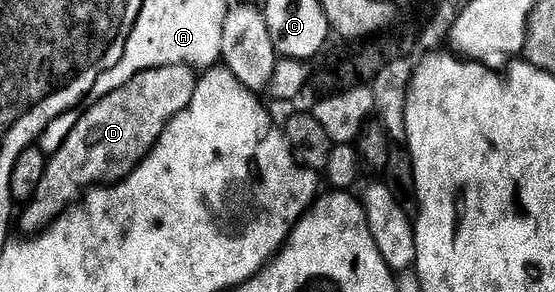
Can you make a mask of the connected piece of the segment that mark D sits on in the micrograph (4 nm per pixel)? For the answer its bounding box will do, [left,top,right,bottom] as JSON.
[19,66,198,236]

